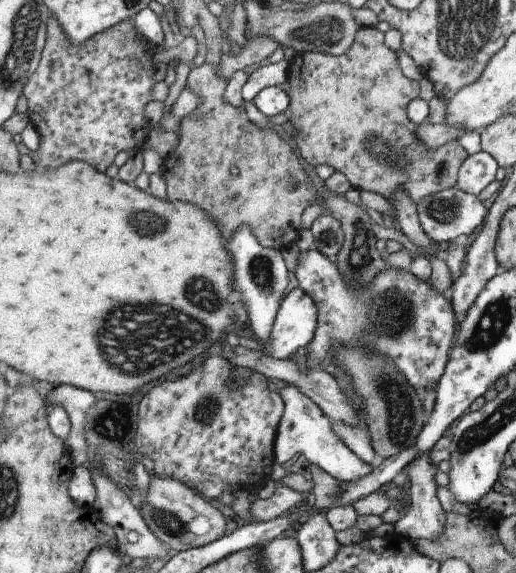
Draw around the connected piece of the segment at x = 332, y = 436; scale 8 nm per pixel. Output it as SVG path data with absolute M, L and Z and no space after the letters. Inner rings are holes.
M293 383L283 386L279 394L284 402L284 413L274 440L273 460L281 465L295 454L303 454L310 463L315 463L328 475L346 483L357 482L373 472L375 465L366 464L343 443L333 430L331 419L323 414L309 395L303 394Z

